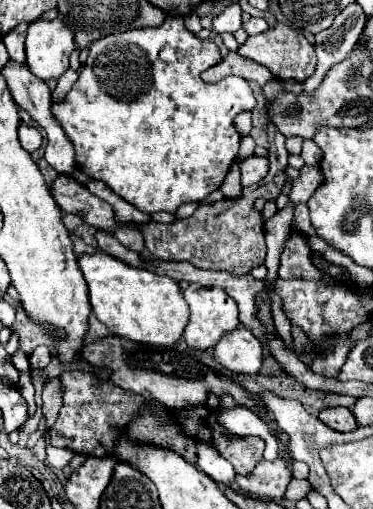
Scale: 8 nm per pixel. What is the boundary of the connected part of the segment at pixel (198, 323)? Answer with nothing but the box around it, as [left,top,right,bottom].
[183,285,239,351]

